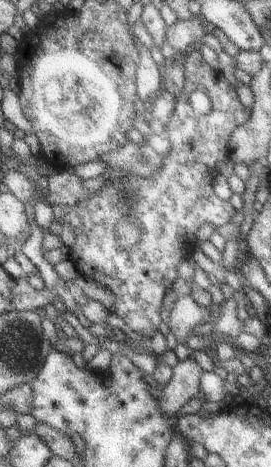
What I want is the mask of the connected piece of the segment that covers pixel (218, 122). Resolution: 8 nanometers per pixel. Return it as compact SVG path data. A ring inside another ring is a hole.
M199 50L187 53L183 66L184 87L182 87L182 92L175 97L172 115L164 120L163 136L168 138L172 147L163 155L162 167L156 173L152 173L152 177L138 177L121 168L115 168L106 173L112 174L114 179L102 185L98 191L94 191L88 199L82 199L76 205L51 204L56 222L68 223L76 234L72 249L65 249L67 260L76 265L76 269L82 276L96 281L114 293L114 305L110 307L110 310L123 319L126 327L143 335L147 342L159 330L162 300L166 291L170 290L172 283L178 277L178 264L182 259L189 258L196 248L195 232L206 223L214 229L226 225L232 222L238 213L228 200L222 200L214 193L213 181L218 175L216 165L229 158L228 139L231 133L239 125L246 123L251 114L250 109L244 107L238 100L235 88L228 82L225 75L220 70L212 68L202 58ZM196 90L203 91L212 102L209 114L200 114L191 110L190 93ZM124 215L132 217L132 221L140 227L140 241L134 245L134 249L118 247L116 225L122 221Z

